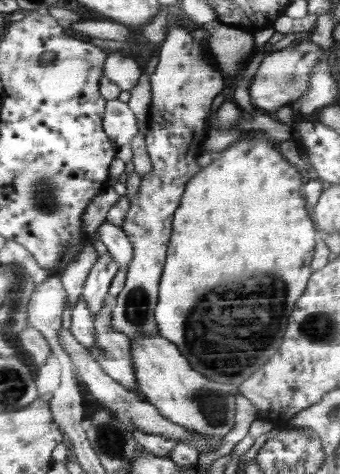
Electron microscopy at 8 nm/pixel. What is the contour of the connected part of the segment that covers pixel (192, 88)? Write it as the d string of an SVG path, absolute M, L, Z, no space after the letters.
M177 24L168 27L167 36L159 51L159 61L150 75L152 98L148 113L145 145L151 159L151 171L141 180L138 192L130 199L131 207L120 225L133 246L132 262L126 267L124 289L114 300L111 325L127 334L131 340L158 334L154 311L158 305L162 271L173 236L174 212L181 205L182 196L191 179L199 175L199 156L205 153L207 117L213 99L223 89L223 77L215 71L193 41L189 31Z

